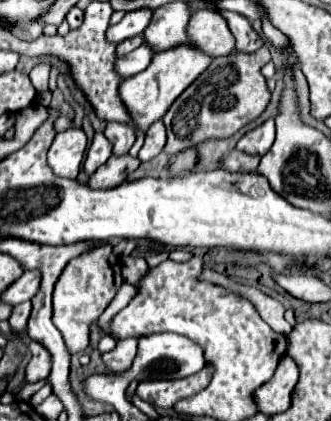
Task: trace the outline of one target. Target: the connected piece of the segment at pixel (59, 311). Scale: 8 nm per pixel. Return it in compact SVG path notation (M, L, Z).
M111 245L97 247L91 253L79 255L67 263L53 291L53 325L61 331L67 351L71 355L85 351L85 347L89 345L89 327L111 303L121 283L121 265L117 257L111 253Z

